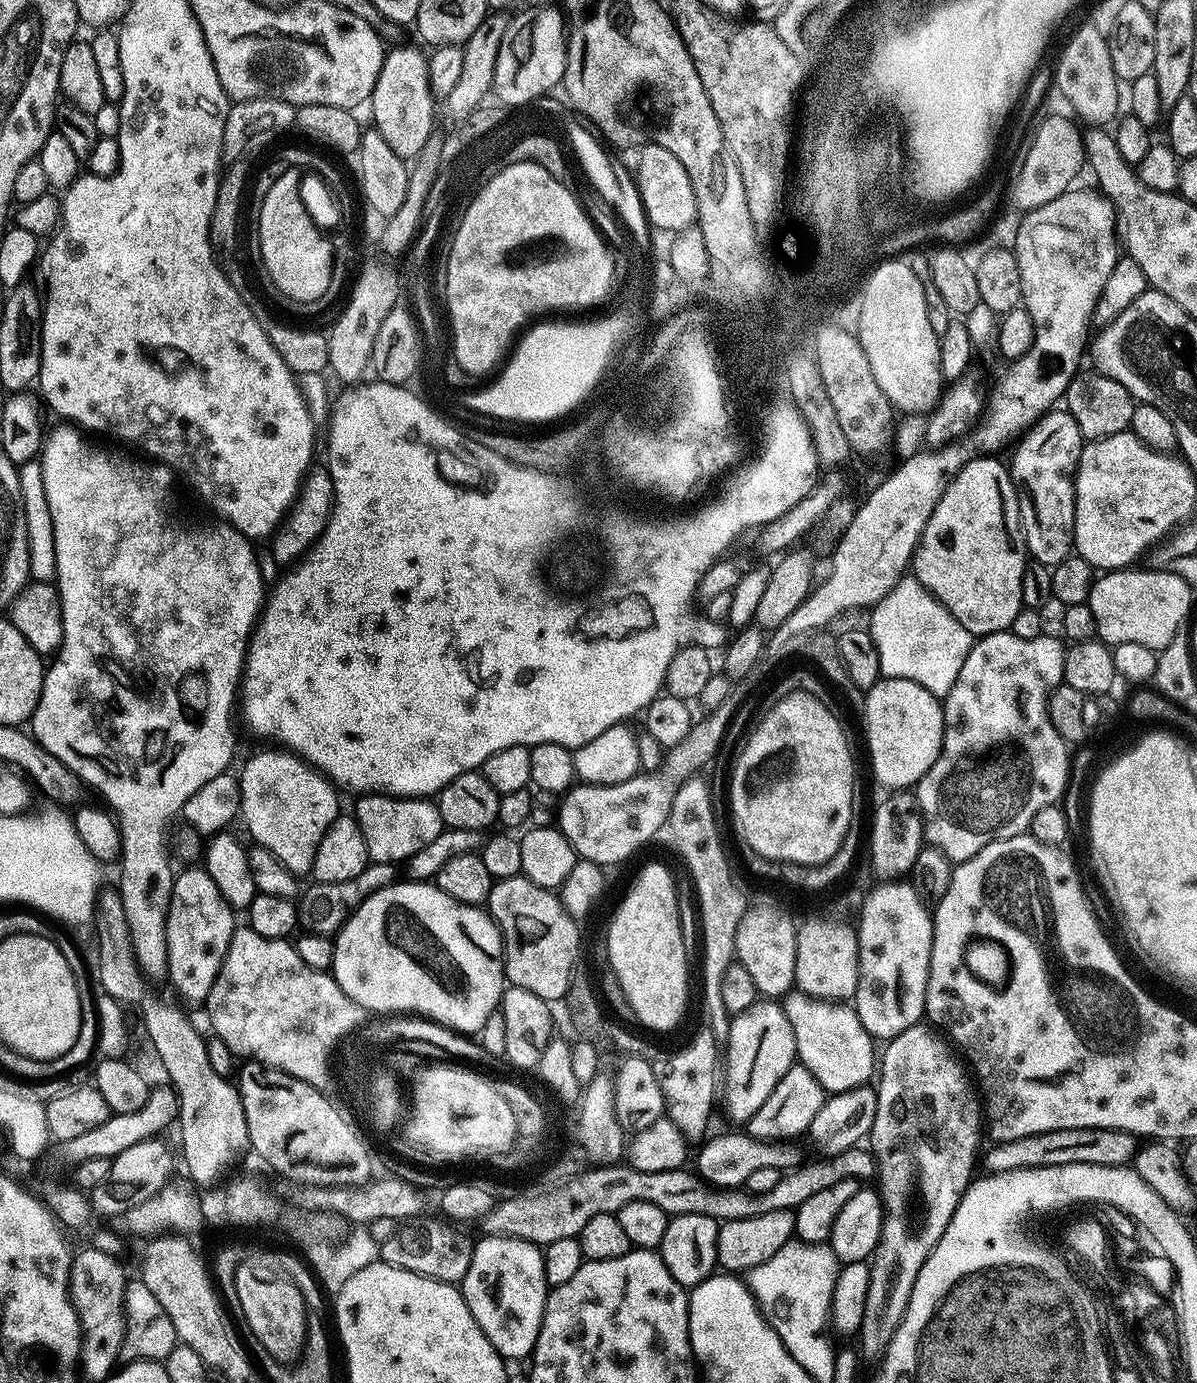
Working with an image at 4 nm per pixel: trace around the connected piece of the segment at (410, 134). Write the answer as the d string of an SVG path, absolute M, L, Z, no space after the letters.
M396 48L384 57L378 82L372 91L371 123L386 138L390 150L406 162L419 157L434 131L434 97L428 82L428 62L412 48Z

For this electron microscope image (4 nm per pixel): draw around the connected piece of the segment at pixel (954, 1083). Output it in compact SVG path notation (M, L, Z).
M924 1026L902 1030L902 1034L887 1041L885 1048L888 1049L884 1056L882 1052L878 1064L880 1084L876 1088L876 1113L870 1133L870 1151L875 1160L875 1179L880 1179L878 1191L884 1207L884 1221L880 1241L876 1243L876 1249L870 1257L866 1310L862 1314L862 1326L858 1333L858 1352L864 1358L879 1357L892 1341L892 1335L904 1320L904 1311L918 1278L918 1270L922 1270L938 1238L946 1234L946 1226L950 1226L950 1218L954 1218L960 1197L974 1179L972 1167L978 1164L976 1147L980 1144L980 1136L982 1140L981 1097L949 1041L932 1032L927 1032Z

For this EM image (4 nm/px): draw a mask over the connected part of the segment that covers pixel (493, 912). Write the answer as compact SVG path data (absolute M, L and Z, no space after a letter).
M523 874L511 876L493 883L486 912L500 930L502 972L507 983L549 1002L563 1001L577 971L581 925L565 911L559 895L530 882Z

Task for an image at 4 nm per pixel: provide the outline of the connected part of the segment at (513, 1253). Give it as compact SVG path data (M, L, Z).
M484 1234L481 1237L480 1241L475 1241L470 1270L466 1270L466 1278L462 1282L464 1301L466 1306L470 1306L470 1314L474 1314L474 1322L478 1322L482 1334L490 1338L494 1350L498 1350L498 1354L503 1356L505 1361L517 1362L524 1356L532 1355L542 1326L544 1307L550 1291L546 1282L544 1254L537 1245L517 1236Z

